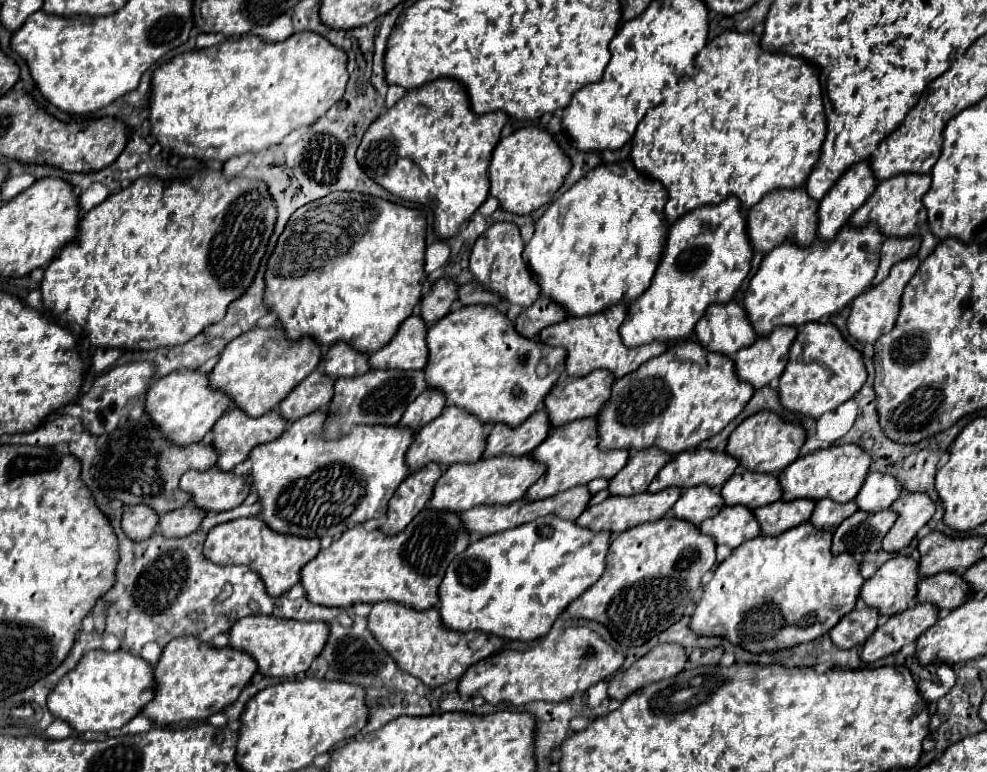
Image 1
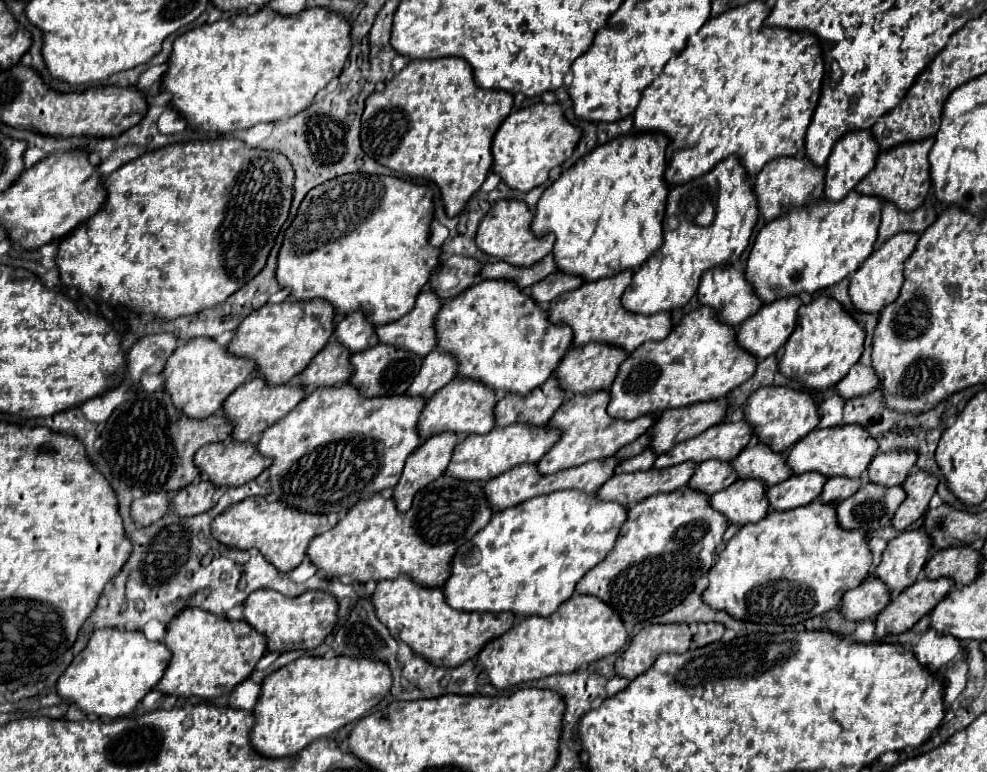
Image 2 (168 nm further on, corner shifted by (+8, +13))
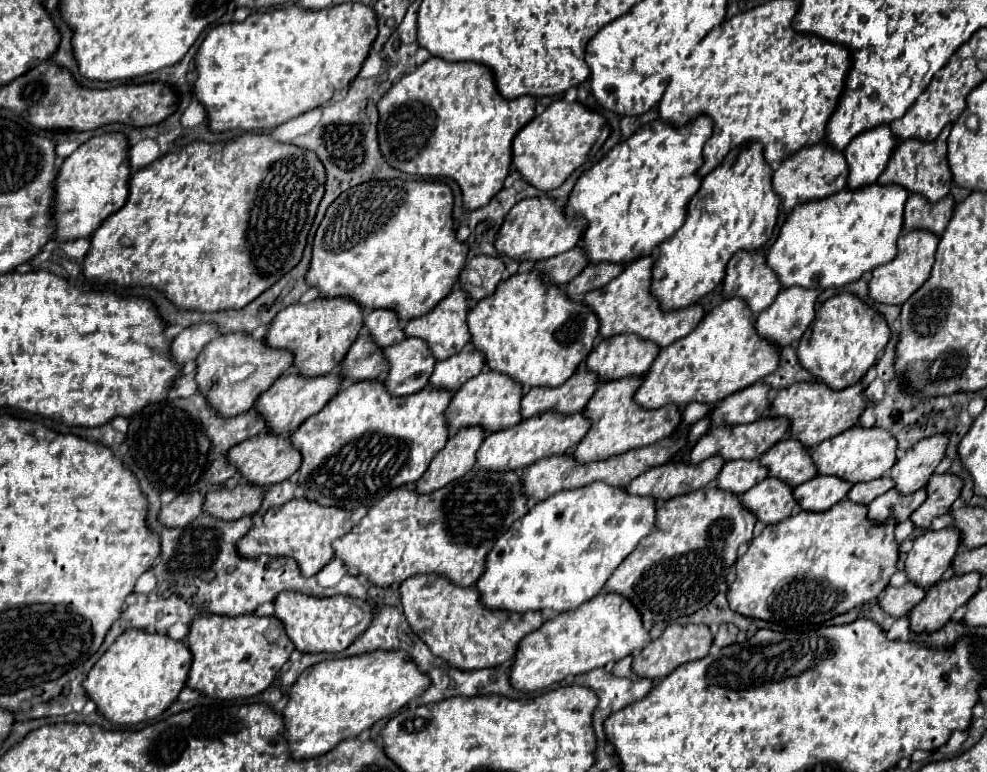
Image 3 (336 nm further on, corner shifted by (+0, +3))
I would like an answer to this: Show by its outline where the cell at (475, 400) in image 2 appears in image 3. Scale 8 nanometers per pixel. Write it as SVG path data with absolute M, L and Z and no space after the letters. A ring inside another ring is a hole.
M483 370L479 376L465 382L453 394L449 410L445 412L445 420L449 424L449 430L481 426L485 434L489 434L505 428L513 428L515 424L521 422L521 414L519 414L521 396L523 396L521 386L513 386L513 382L509 382L509 378L501 378L501 374L489 374L487 370Z

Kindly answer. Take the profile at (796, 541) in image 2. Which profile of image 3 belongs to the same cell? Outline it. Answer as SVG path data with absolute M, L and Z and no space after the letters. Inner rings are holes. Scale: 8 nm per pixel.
M841 500L825 512L797 512L779 524L765 526L763 532L749 542L747 552L735 562L737 576L727 592L729 608L749 618L779 622L785 626L807 626L823 624L863 606L885 590L889 578L897 570L899 552L893 528L893 520L879 526L871 524L867 520L867 506L857 506L849 500Z

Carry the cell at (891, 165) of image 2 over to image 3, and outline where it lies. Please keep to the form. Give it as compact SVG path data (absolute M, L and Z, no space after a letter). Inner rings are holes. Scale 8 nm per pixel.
M951 124L933 142L921 142L921 140L901 142L895 148L895 152L891 154L889 164L883 170L883 174L879 176L877 184L879 186L889 186L889 184L903 186L911 194L925 196L931 204L945 198L949 194L949 188L951 188L951 174L949 174L949 166L947 166L947 136L949 136L949 130L951 130Z

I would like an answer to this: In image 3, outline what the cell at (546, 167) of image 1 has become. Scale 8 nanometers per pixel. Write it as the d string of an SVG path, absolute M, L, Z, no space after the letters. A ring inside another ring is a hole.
M555 100L547 110L525 124L513 140L513 168L525 182L541 192L559 188L573 170L593 160L609 136L609 124L597 112L587 110L579 102Z

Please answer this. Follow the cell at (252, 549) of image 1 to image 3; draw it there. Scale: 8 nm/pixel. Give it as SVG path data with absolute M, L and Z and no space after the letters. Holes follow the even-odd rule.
M297 498L283 506L269 508L263 516L261 526L253 526L237 542L237 550L245 558L253 558L261 554L293 558L303 576L315 576L333 558L331 542L345 536L353 528L349 518L351 512L347 510L329 510L323 506L309 504L305 498Z

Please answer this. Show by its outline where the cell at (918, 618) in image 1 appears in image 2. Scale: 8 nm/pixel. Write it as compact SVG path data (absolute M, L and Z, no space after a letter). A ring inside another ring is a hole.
M923 578L903 590L891 600L891 604L877 616L877 640L891 634L901 634L911 630L925 614L929 614L953 588L953 580Z

